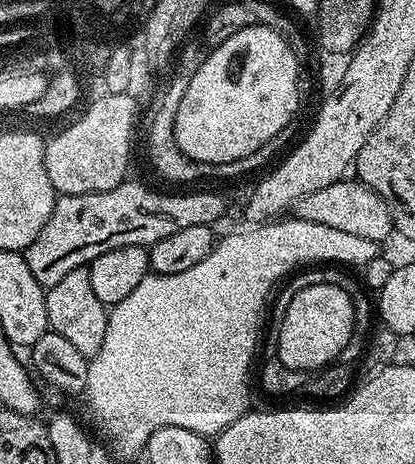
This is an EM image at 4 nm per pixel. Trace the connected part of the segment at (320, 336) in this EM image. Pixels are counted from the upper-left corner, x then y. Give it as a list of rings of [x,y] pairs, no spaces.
[[[340,285],[307,286],[294,294],[280,323],[278,361],[292,370],[316,370],[342,355],[353,336],[354,303]]]

